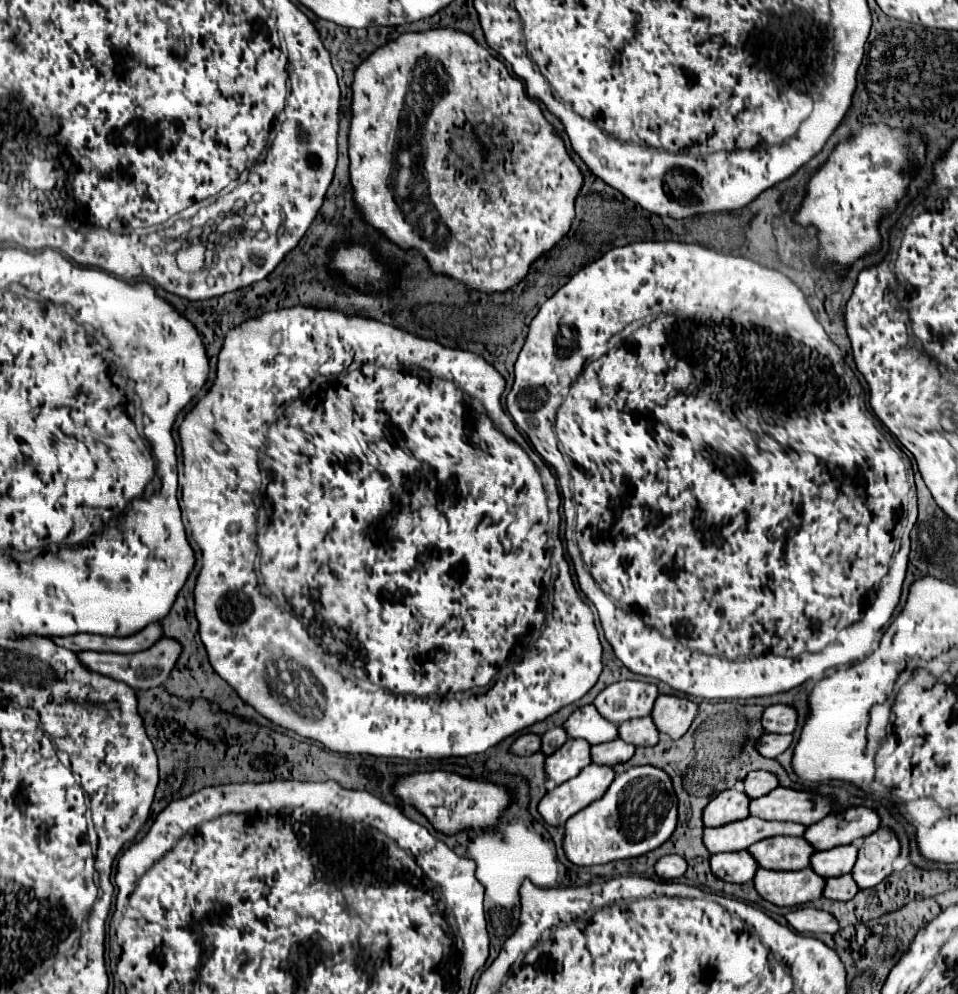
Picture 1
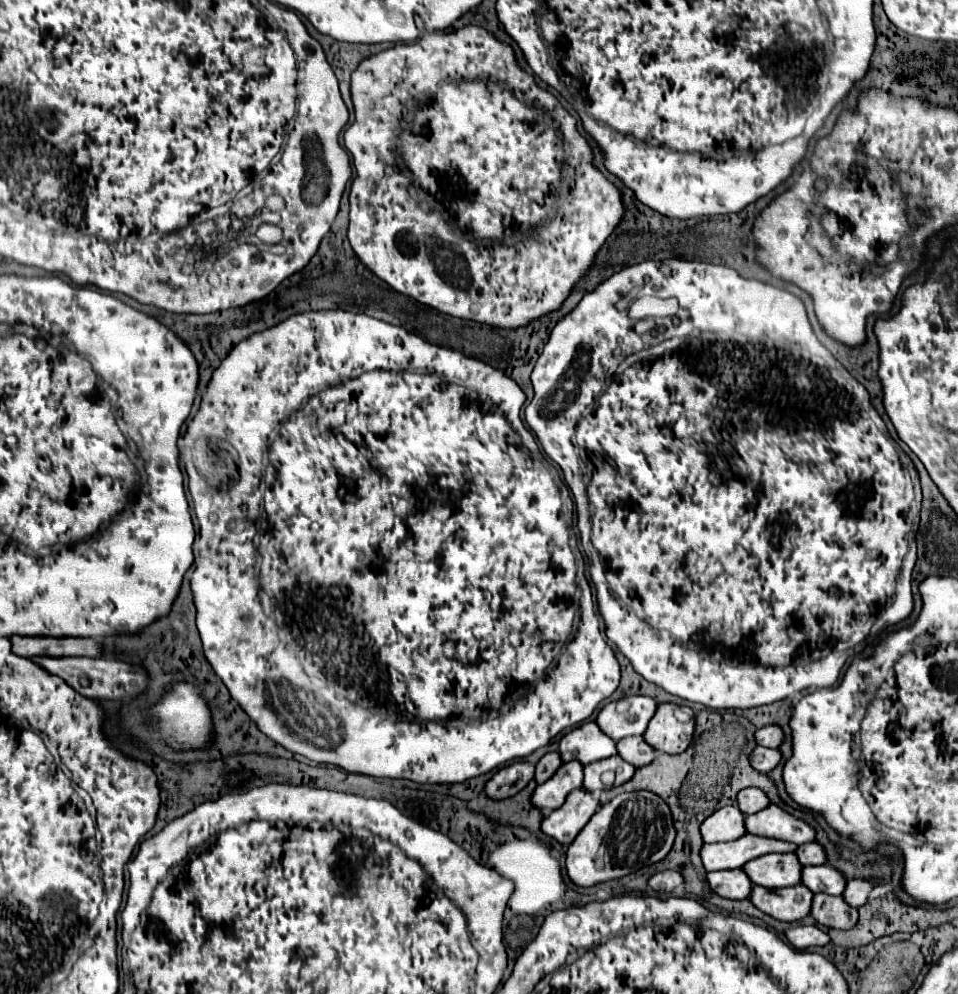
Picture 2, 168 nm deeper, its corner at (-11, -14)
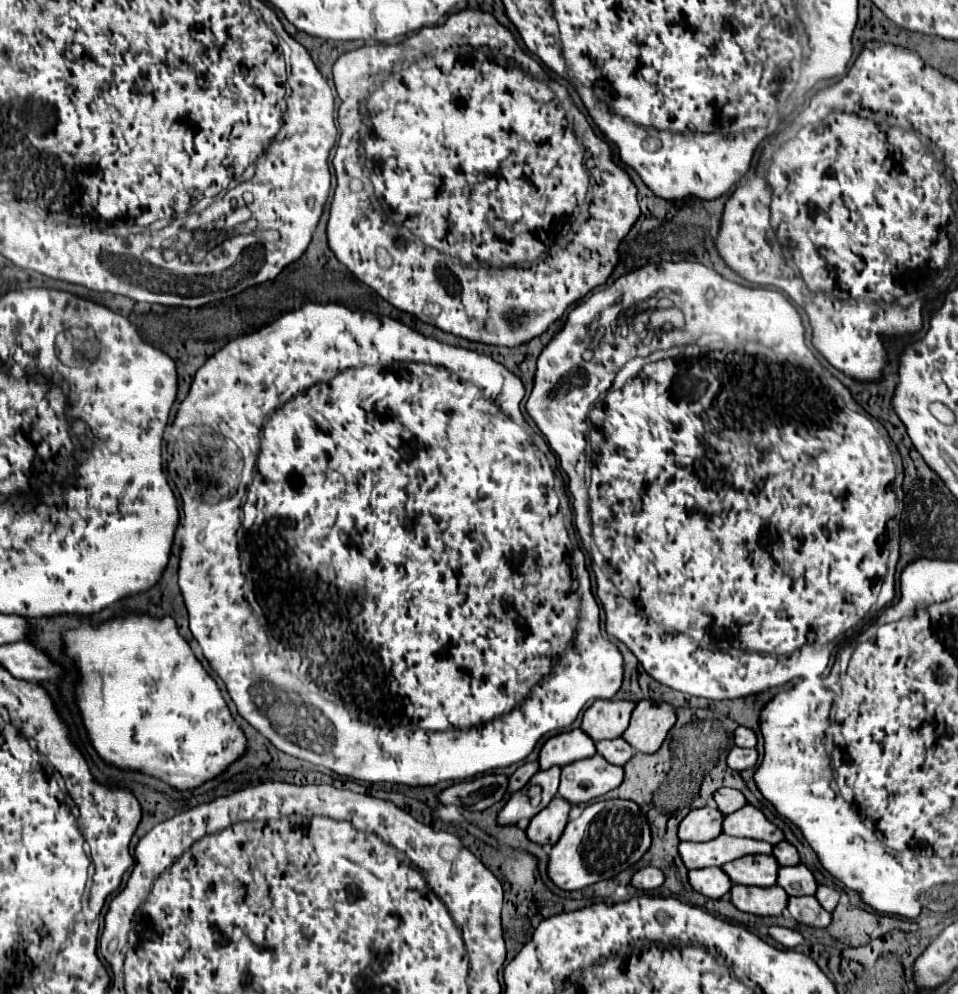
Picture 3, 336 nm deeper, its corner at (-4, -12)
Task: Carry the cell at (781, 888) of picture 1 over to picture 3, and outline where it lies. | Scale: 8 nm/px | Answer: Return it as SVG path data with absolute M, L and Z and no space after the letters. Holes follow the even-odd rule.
M732 885L730 897L736 909L760 917L780 915L786 909L788 895L778 885L772 887L748 887L748 885Z

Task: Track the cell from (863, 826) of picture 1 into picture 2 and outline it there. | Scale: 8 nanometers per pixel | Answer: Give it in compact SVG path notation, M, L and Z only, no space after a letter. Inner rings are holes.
M817 841L799 845L795 853L803 865L825 865L827 863L827 853L825 853L823 845L819 845Z

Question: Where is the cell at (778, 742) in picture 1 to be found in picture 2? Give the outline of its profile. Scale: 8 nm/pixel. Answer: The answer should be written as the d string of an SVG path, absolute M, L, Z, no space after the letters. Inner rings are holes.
M757 747L749 759L751 759L751 765L753 765L757 771L761 771L761 773L767 775L769 771L773 771L773 769L779 765L781 757L783 757L783 755L781 755L779 749Z

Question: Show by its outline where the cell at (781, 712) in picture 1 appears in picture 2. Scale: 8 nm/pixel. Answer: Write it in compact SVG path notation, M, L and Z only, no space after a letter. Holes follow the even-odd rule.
M765 725L761 729L757 729L755 733L755 739L757 739L757 745L763 745L763 747L781 747L783 745L783 739L785 739L785 733L779 725Z

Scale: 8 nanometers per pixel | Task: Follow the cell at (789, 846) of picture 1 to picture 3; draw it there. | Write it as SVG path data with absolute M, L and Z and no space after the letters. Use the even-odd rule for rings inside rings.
M746 855L722 865L732 883L772 887L778 877L778 863L772 855Z

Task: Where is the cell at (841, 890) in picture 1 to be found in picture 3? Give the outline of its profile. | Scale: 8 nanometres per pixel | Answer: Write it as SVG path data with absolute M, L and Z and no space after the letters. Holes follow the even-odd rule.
M790 897L788 911L798 923L808 927L828 927L832 921L832 915L826 913L818 901L814 901L814 897Z

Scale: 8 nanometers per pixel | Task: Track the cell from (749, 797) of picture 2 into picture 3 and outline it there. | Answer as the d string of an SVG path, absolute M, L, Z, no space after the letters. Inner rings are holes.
M728 787L718 789L718 791L714 793L714 801L716 801L720 813L724 813L724 815L734 813L734 811L740 809L742 805L746 805L744 795L742 795L740 791L736 791L736 789L728 789Z

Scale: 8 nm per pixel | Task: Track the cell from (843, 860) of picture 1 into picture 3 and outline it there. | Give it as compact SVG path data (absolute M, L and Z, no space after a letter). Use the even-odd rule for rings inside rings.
M792 865L792 867L780 867L776 885L780 885L788 895L814 895L816 893L816 881L806 865Z

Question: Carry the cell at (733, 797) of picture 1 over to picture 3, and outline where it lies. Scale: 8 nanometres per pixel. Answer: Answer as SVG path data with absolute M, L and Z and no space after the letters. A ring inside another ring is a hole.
M702 807L690 811L682 823L678 825L678 839L680 841L708 841L720 835L722 831L722 813L716 807Z

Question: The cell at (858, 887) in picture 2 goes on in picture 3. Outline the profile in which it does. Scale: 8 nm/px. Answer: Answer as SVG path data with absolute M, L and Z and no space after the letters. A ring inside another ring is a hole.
M820 885L818 889L816 889L816 901L828 911L828 913L832 913L834 911L834 907L836 907L836 903L838 903L838 893L834 891L834 889L830 889L830 887L824 887L824 885Z

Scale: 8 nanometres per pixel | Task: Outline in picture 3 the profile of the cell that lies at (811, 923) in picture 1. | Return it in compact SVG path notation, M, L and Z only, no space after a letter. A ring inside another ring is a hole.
M778 925L770 927L770 929L768 929L768 935L770 935L776 943L780 943L780 945L784 945L784 947L790 947L790 949L796 947L796 945L800 945L800 943L804 941L798 931L788 929L788 927L778 927Z

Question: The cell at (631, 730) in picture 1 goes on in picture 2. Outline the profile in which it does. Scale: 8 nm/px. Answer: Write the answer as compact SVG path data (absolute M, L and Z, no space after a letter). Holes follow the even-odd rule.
M625 737L617 741L619 755L635 767L649 765L655 759L655 749L643 737Z

